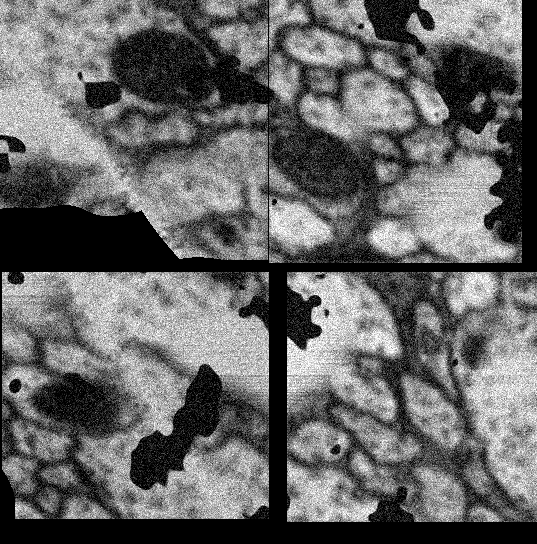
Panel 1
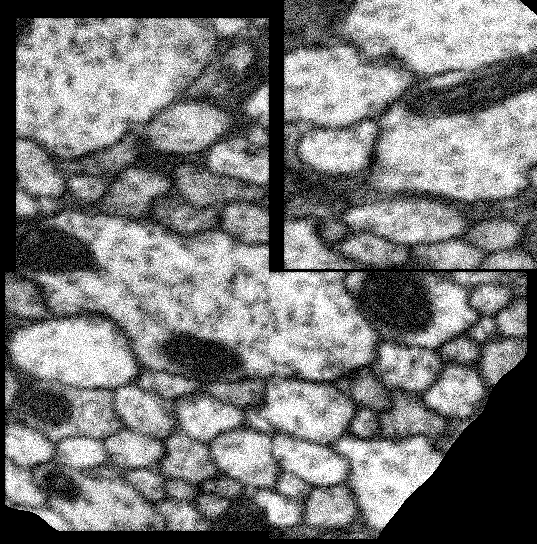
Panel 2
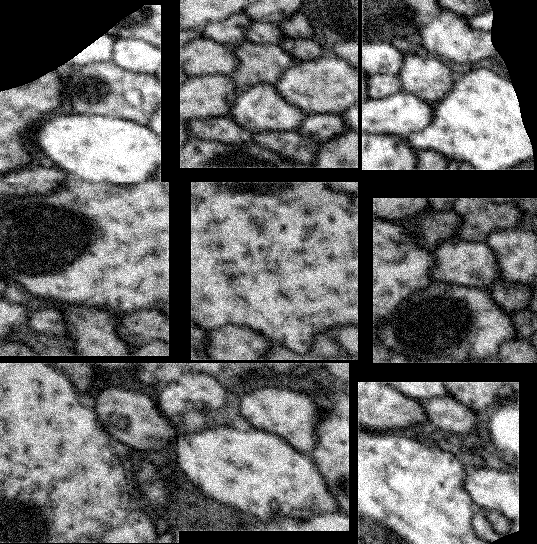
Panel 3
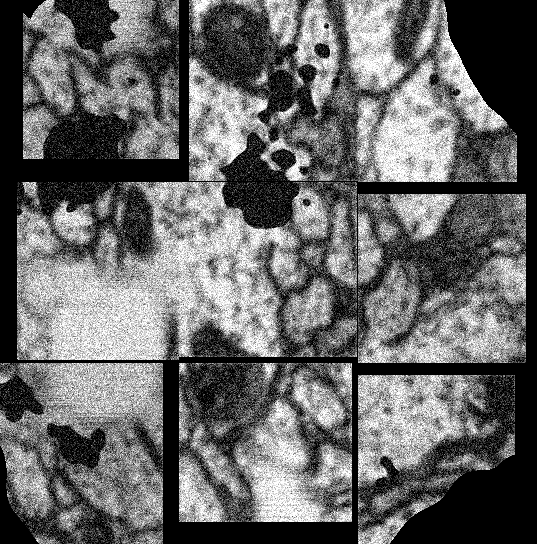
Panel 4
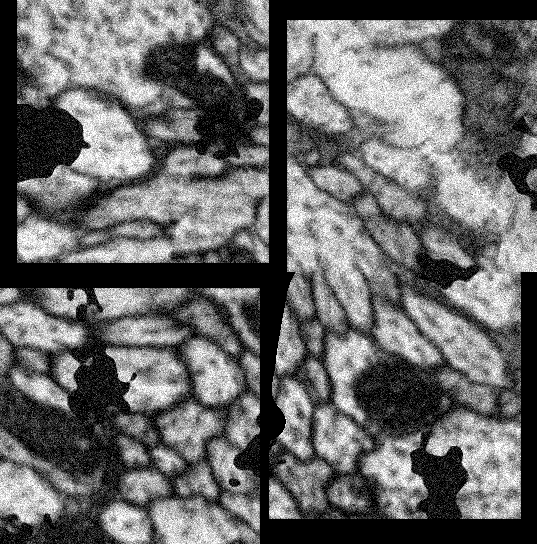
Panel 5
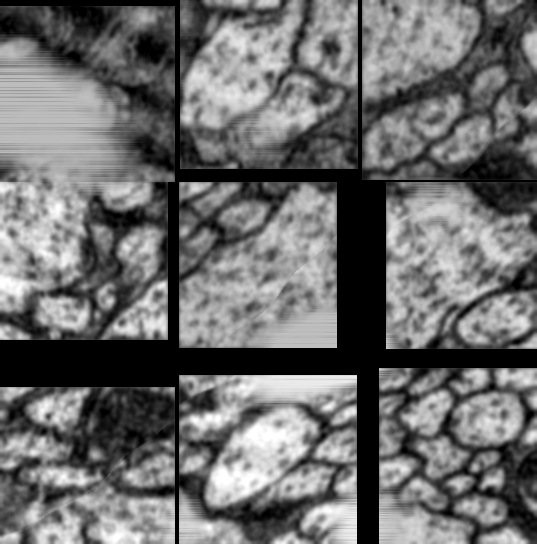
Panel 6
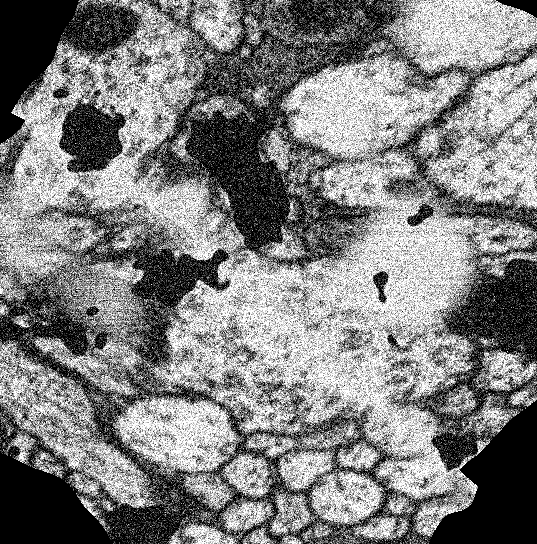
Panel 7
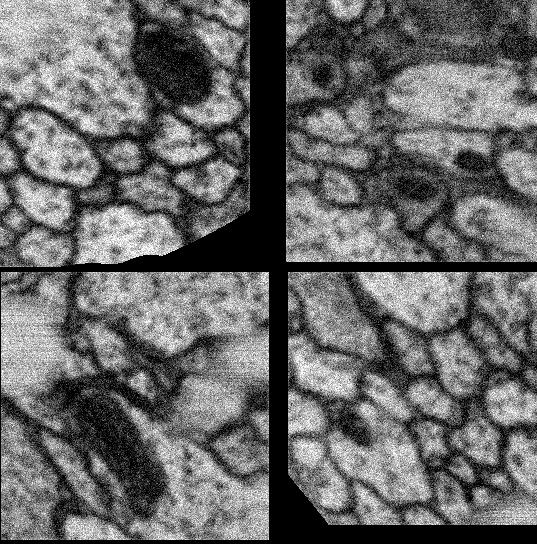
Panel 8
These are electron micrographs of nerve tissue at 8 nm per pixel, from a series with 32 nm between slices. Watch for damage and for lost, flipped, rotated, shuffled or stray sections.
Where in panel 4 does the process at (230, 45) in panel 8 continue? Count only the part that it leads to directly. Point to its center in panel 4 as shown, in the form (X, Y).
(281, 5)

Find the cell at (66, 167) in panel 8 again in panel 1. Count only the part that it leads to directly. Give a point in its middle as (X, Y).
(339, 1)

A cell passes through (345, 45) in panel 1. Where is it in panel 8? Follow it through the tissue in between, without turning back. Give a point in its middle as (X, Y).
(50, 206)

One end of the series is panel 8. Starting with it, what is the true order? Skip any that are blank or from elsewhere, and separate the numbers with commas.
8, 7, 6, 5, 4, 3, 2, 1

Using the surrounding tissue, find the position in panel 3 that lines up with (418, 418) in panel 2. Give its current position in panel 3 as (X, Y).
(487, 218)

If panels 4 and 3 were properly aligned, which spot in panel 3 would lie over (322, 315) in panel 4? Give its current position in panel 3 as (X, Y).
(92, 348)

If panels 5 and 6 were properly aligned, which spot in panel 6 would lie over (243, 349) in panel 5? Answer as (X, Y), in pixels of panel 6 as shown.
(399, 392)

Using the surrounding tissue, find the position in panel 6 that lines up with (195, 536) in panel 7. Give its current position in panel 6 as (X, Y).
(318, 521)

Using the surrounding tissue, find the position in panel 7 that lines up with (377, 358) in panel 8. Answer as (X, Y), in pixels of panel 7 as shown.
(191, 512)

